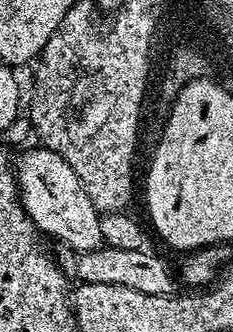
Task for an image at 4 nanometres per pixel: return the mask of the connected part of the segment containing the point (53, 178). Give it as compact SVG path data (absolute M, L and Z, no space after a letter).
M41 146L28 149L19 160L17 157L16 179L26 216L32 218L39 233L55 236L61 245L78 252L103 247L102 216L92 198L88 198L80 178L76 178L76 170L72 170L60 154Z

